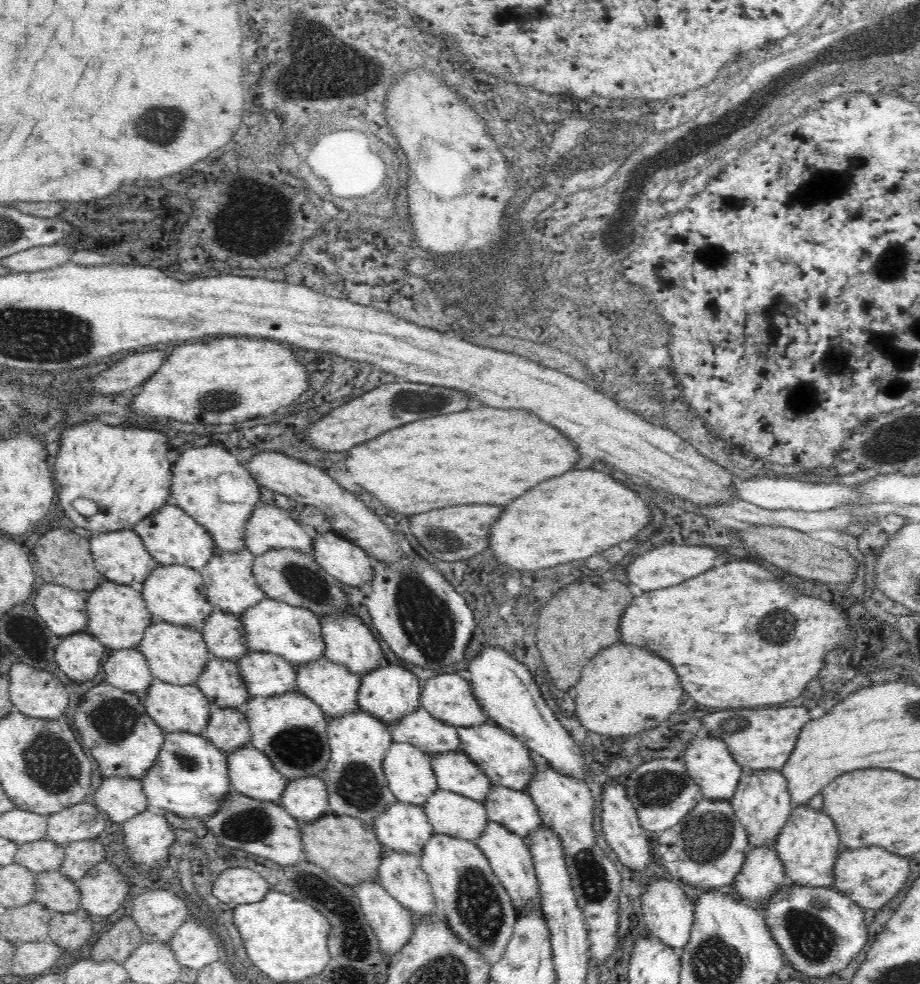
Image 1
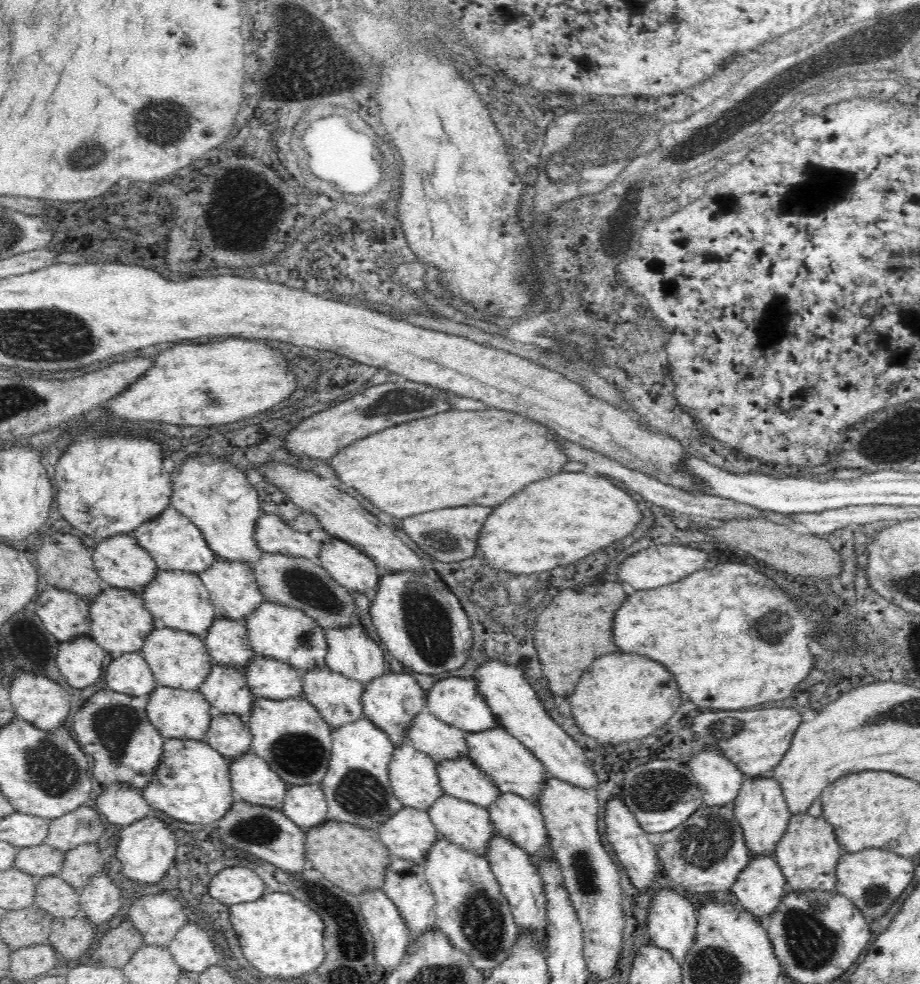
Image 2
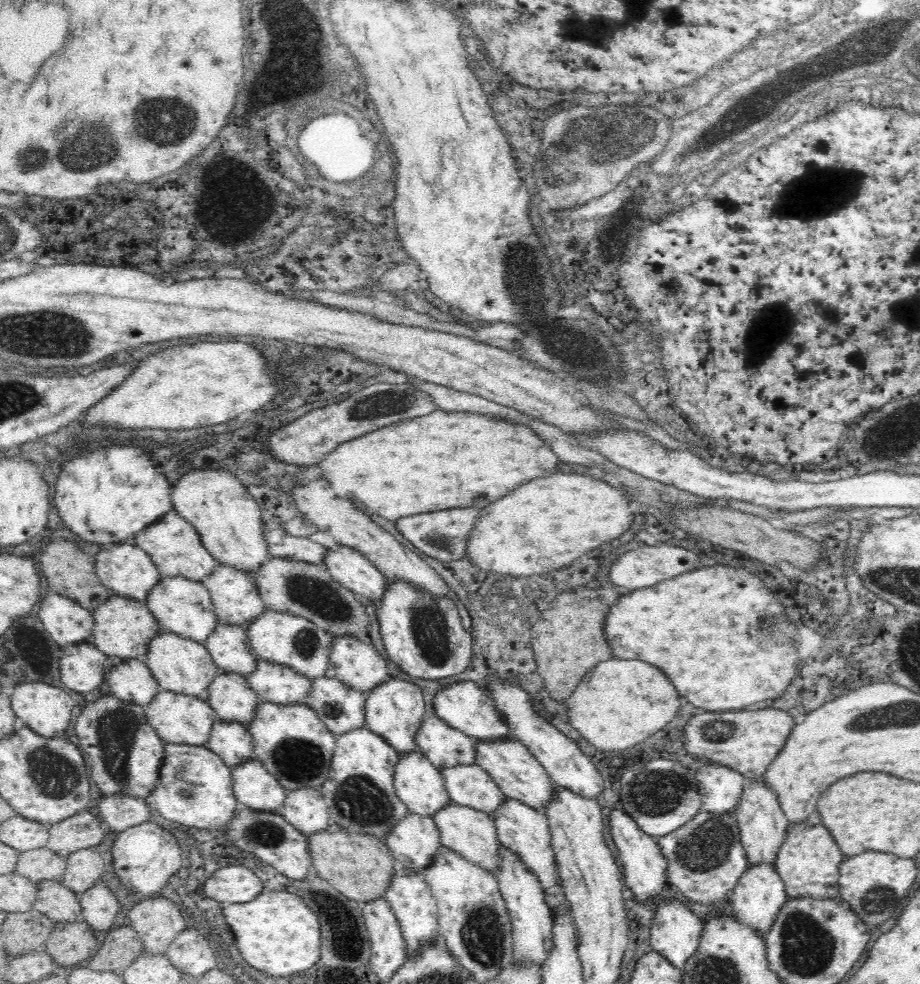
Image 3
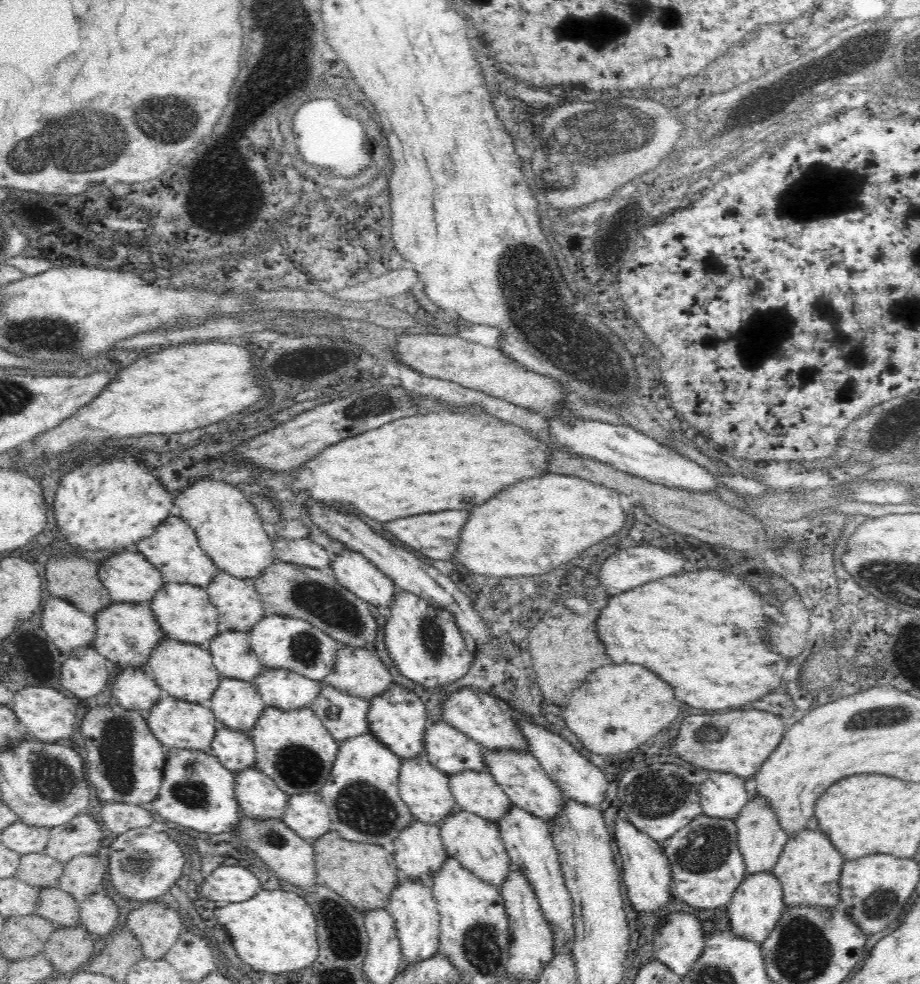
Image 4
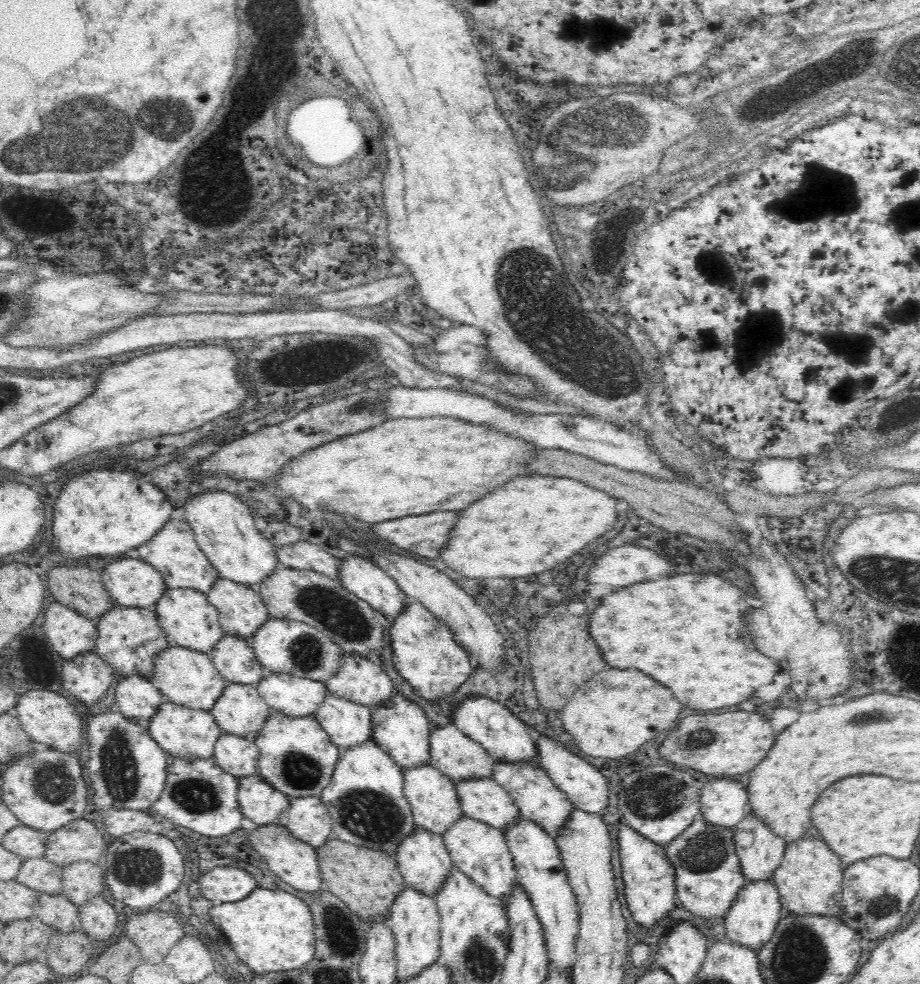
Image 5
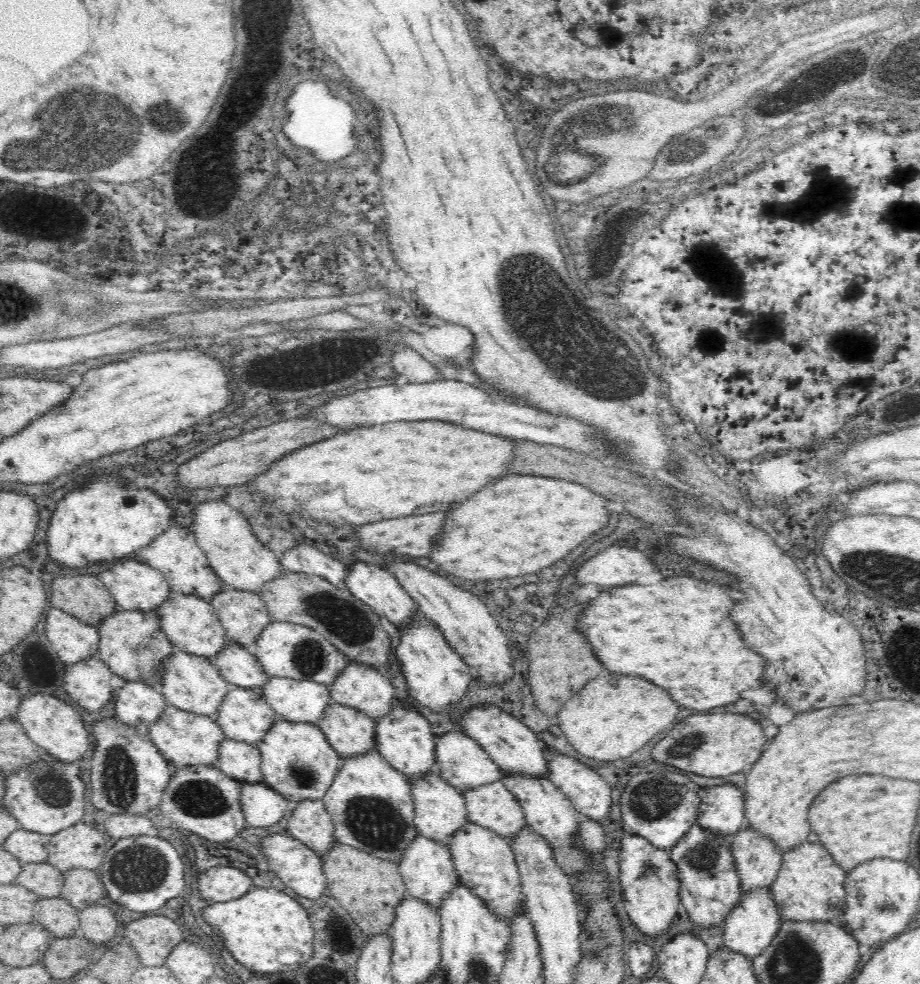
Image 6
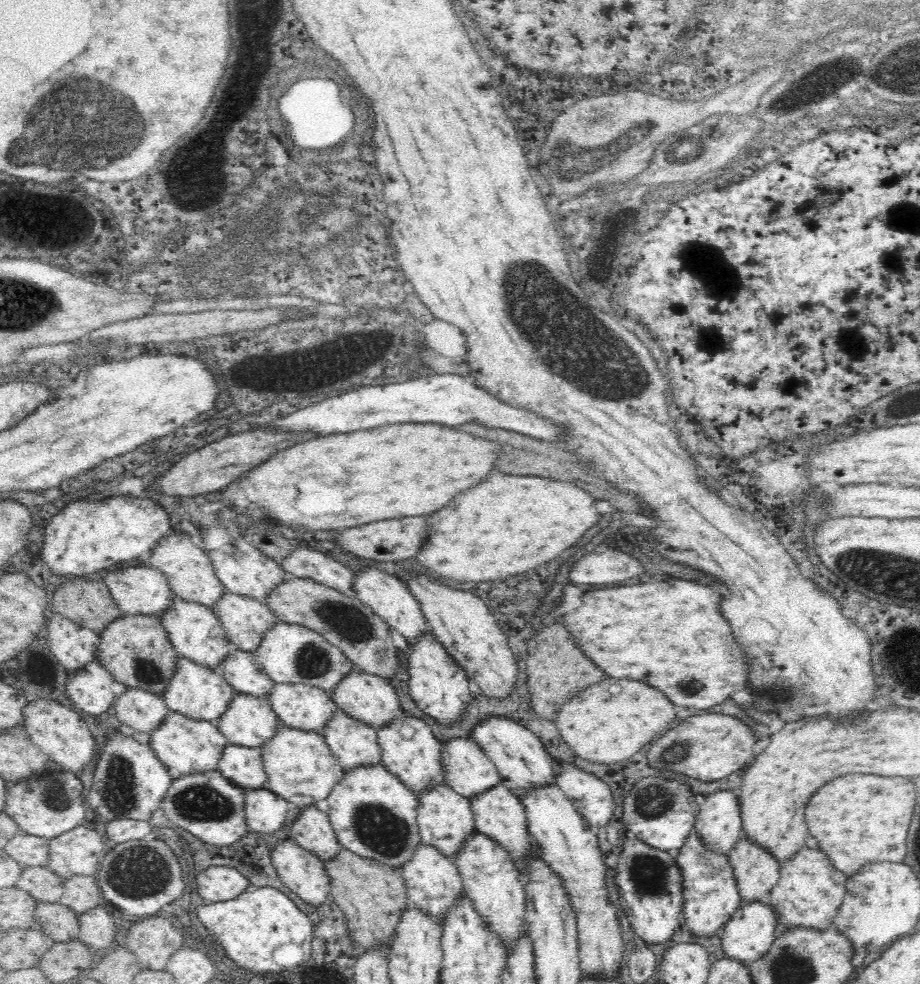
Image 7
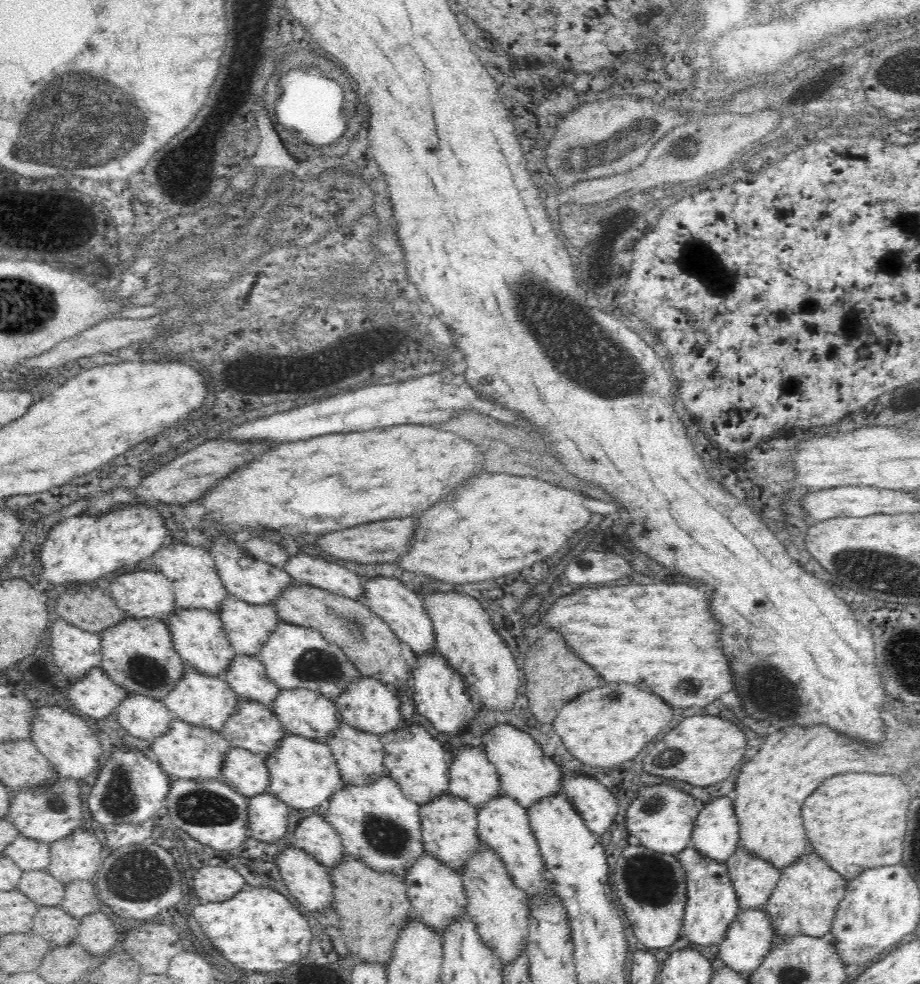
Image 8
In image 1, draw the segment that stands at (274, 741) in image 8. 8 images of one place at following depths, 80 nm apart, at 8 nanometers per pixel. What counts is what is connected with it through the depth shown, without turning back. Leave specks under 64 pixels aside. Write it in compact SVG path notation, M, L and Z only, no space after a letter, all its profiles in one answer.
M210 657L195 684L203 695L220 708L243 710L251 696L242 680L237 662Z

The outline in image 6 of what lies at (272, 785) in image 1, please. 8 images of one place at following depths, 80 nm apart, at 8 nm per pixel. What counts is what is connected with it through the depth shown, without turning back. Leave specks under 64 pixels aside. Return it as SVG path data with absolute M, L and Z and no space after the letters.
M263 782L244 783L240 792L240 802L247 828L268 828L278 824L288 804L288 800L279 792L272 790Z

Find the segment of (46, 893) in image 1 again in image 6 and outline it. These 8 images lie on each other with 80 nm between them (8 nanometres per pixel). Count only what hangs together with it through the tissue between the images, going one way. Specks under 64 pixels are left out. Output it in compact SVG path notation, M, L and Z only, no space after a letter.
M61 896L39 898L33 918L35 923L46 928L56 939L80 936L79 910Z

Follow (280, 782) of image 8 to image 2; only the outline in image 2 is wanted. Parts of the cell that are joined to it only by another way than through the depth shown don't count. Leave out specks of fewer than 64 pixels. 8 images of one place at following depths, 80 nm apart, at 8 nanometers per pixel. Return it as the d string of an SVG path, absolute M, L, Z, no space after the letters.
M303 696L286 700L256 697L247 717L252 736L250 751L268 761L287 784L321 784L332 752L332 728Z

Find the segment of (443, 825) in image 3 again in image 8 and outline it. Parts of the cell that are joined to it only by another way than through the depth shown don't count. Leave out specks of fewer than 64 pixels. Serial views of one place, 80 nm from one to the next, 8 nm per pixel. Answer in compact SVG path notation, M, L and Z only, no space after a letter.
M481 840L480 846L476 848L476 852L472 852L472 858L464 864L464 874L461 877L466 896L468 897L466 911L472 917L472 921L476 925L476 931L480 933L480 939L482 939L484 945L488 945L488 948L494 950L496 957L502 961L502 965L510 965L525 950L525 939L529 934L529 897L515 885L500 857Z

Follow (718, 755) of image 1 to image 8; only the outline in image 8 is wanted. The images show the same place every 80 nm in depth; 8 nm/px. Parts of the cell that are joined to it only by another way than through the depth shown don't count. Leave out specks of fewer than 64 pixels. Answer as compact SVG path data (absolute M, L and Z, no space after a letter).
M730 795L715 798L706 806L700 805L700 811L694 824L690 844L700 854L716 862L727 862L738 848L740 827L732 802L733 798Z

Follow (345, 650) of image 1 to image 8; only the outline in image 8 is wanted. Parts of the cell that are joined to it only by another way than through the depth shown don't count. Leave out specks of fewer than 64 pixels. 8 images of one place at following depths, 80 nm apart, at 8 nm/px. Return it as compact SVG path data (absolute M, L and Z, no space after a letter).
M361 677L350 684L350 688L336 698L341 722L359 729L360 732L371 732L378 737L396 730L404 724L401 718L401 702L395 689L389 688L383 682L373 678Z

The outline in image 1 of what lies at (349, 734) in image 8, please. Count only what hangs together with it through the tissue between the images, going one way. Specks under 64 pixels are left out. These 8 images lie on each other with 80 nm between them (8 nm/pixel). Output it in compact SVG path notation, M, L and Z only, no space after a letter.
M324 654L318 660L306 662L296 666L296 688L306 695L312 702L315 702L328 719L342 718L348 712L359 710L358 694L362 677L350 672L347 668L330 662Z

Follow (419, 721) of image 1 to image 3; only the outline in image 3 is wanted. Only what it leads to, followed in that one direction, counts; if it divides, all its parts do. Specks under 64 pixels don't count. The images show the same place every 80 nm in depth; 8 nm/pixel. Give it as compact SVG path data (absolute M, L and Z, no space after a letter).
M436 714L423 718L415 744L417 750L422 751L440 769L458 764L476 764L476 739L450 728Z

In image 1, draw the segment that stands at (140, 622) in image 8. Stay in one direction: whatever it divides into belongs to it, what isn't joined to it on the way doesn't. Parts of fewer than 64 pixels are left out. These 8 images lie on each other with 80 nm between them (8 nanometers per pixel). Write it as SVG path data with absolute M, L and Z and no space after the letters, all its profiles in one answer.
M105 579L103 584L90 593L87 600L88 628L110 651L136 648L144 638L145 630L152 624L151 612L147 609L141 592L128 585L116 584Z

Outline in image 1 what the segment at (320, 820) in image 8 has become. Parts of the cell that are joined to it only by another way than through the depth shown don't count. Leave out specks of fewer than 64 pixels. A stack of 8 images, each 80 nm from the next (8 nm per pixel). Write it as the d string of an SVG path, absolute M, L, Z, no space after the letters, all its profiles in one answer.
M318 776L290 780L279 802L302 827L327 814L329 794L326 783Z

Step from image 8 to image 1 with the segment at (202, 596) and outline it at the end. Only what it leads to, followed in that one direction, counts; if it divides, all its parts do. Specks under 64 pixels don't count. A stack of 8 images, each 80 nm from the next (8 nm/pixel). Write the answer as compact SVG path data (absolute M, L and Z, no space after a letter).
M168 503L164 505L163 508L136 524L133 527L134 532L140 536L146 550L159 565L179 564L199 571L216 553L212 537L202 524L196 523L196 520L180 509L180 506L176 507L174 504Z

